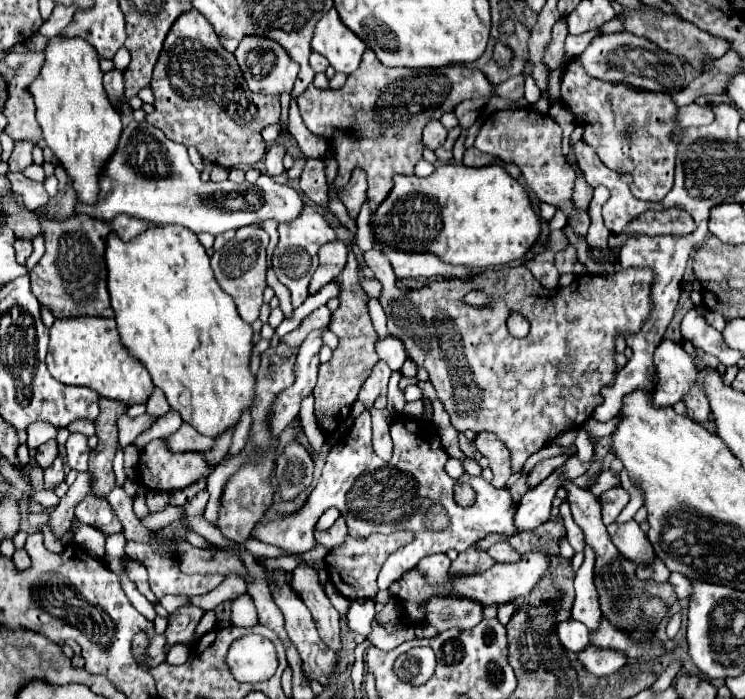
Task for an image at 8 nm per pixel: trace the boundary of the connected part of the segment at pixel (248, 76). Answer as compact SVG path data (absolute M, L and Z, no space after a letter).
M244 37L236 49L236 59L240 65L240 71L248 83L248 87L252 89L252 93L260 93L260 95L282 95L282 93L290 93L298 75L298 65L286 55L286 51L264 37Z

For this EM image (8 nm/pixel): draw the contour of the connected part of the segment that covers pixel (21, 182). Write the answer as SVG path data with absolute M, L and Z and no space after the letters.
M8 173L8 179L12 183L12 189L22 195L24 207L28 207L28 211L36 211L48 203L48 195L42 183L28 179L24 173Z

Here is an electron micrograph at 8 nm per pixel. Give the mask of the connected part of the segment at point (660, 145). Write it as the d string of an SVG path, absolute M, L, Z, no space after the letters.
M572 59L566 65L564 77L562 77L562 101L572 111L574 119L576 119L576 125L584 129L582 141L596 149L602 163L606 167L614 169L614 171L632 173L634 183L630 185L630 189L632 189L634 197L638 197L642 201L660 201L660 199L664 199L664 195L674 185L674 159L676 159L676 151L680 147L680 143L672 135L674 133L676 135L684 133L680 123L676 123L676 111L678 109L666 93L662 93L662 95L652 93L652 91L636 93L624 83L610 83L610 81L594 79L594 77L584 73L578 59Z

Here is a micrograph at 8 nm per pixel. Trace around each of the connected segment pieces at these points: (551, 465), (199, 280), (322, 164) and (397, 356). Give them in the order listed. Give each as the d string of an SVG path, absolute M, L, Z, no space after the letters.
M558 455L558 457L552 457L552 459L546 459L546 461L540 461L528 475L528 487L536 487L538 483L542 483L548 475L552 475L552 471L556 467L560 467L568 457L566 455Z
M148 223L146 231L128 243L120 241L112 231L104 259L108 267L108 293L124 347L144 363L154 385L164 391L170 407L178 411L186 423L202 435L216 437L224 433L238 421L242 409L252 405L254 375L248 369L252 329L240 319L232 297L216 283L210 257L198 237L186 227L156 223Z
M308 159L306 169L300 175L300 189L318 207L328 209L328 181L326 181L326 161Z
M392 335L380 337L376 341L376 351L378 351L378 357L390 365L390 369L400 371L404 359L406 359L406 351L398 337L392 337Z

